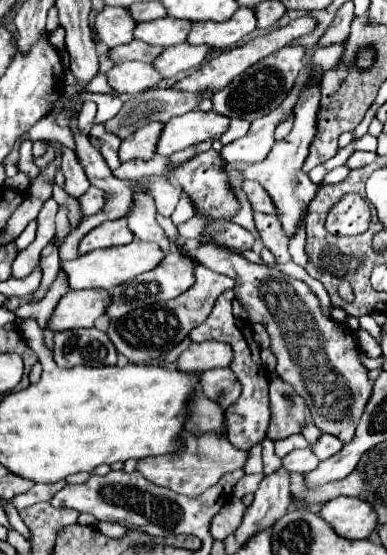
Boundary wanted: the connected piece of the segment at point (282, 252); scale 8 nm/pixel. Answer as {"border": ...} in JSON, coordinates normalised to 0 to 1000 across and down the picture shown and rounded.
{"border":[[[656,382],[656,400],[677,431],[674,436],[713,463],[713,474],[749,470],[755,463],[744,450],[747,431],[736,423],[721,395],[711,387]]]}

